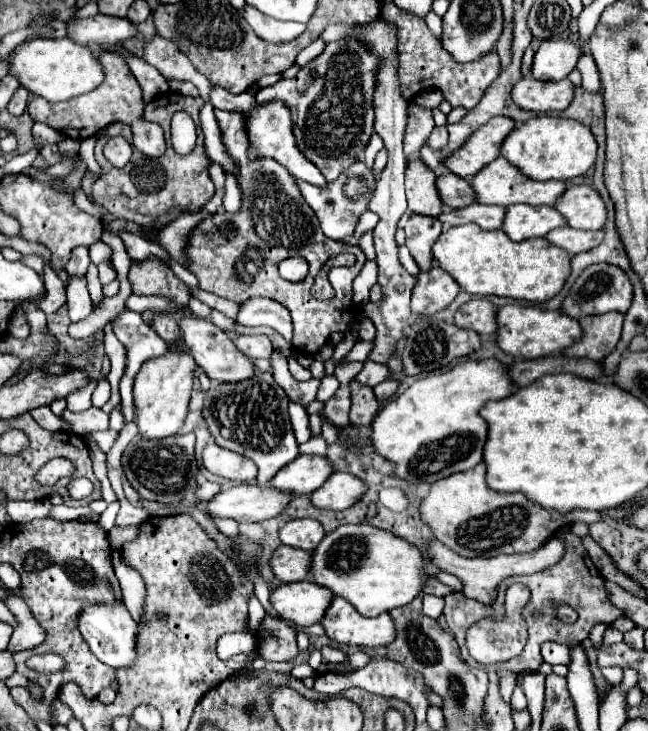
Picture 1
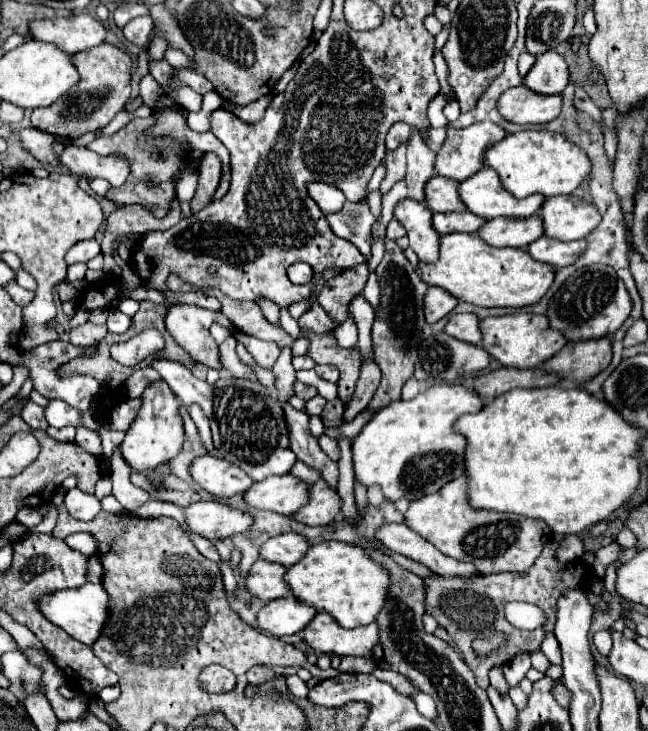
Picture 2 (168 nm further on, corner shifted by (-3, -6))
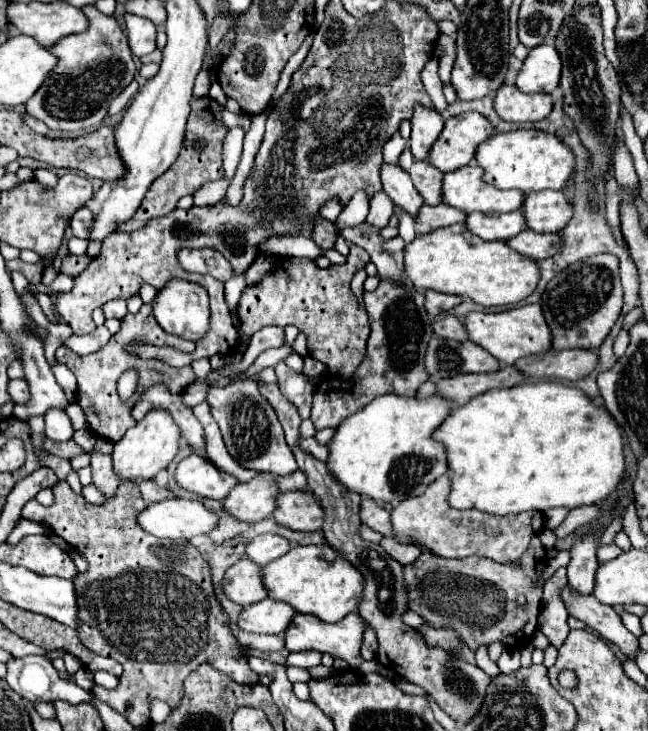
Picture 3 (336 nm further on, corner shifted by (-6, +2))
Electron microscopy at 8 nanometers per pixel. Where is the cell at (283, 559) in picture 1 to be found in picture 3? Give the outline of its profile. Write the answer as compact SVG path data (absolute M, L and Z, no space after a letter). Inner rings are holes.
M244 557L240 559L240 563L232 565L226 571L224 591L234 603L240 603L244 607L262 601L268 595L262 575L262 567L256 565L252 559Z

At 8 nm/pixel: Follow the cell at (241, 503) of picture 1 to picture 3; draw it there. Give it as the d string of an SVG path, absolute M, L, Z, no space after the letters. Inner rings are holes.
M166 499L152 503L138 519L140 527L148 533L168 539L192 539L196 535L210 533L218 521L218 515L202 501L190 499Z

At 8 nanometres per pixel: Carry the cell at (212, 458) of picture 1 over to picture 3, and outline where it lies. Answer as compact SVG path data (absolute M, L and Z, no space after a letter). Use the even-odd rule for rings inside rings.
M192 453L180 461L176 481L180 487L208 499L226 499L230 489L238 483L234 475L218 469L208 457L198 453Z

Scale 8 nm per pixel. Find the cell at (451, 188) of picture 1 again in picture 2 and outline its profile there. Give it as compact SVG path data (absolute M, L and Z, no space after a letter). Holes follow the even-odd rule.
M435 175L425 185L425 205L433 213L449 213L449 211L463 211L463 203L457 191L459 183L441 175Z

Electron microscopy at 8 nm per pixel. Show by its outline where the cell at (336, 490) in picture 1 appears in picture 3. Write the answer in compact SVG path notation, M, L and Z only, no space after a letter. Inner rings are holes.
M310 489L286 491L280 495L278 509L272 517L290 529L316 531L324 523L324 507Z

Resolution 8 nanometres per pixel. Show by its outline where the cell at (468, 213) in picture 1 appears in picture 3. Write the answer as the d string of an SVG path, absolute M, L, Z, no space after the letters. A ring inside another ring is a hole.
M440 203L434 207L424 205L420 209L420 215L416 217L416 233L430 233L432 229L440 229L440 227L448 227L464 221L466 221L466 213L456 211L456 207L448 207L446 203Z

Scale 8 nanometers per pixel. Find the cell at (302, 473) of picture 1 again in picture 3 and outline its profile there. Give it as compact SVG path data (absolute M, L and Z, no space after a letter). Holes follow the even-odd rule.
M258 473L248 483L238 483L230 495L224 499L224 507L230 515L256 523L270 517L276 511L280 489L274 473Z

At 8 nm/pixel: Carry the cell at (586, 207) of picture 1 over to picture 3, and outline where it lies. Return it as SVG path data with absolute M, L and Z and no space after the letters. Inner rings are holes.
M562 191L528 193L522 209L528 227L536 233L560 233L574 215L574 207Z

